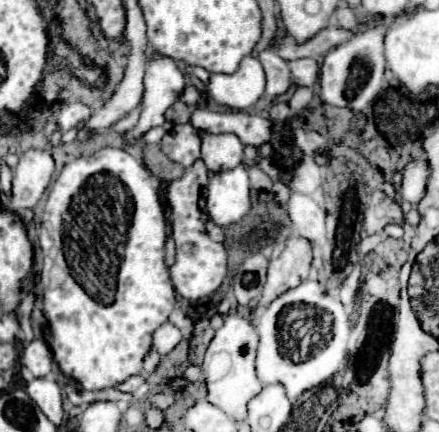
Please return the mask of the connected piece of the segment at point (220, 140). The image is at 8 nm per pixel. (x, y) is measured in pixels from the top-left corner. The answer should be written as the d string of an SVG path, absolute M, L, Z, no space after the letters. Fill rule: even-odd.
M202 133L202 161L212 173L234 169L244 159L244 145L236 135Z

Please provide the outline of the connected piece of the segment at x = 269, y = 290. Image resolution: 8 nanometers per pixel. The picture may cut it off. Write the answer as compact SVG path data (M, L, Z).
M288 237L274 247L268 267L268 281L260 305L272 303L284 291L300 285L310 271L312 243L304 237Z

